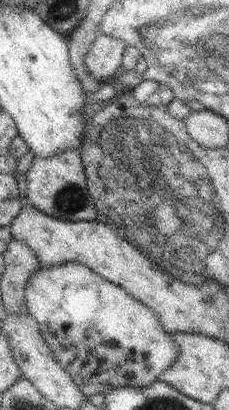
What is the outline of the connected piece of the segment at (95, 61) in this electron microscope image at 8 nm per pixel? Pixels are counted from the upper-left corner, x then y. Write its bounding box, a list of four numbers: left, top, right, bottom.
[84,34,125,84]

